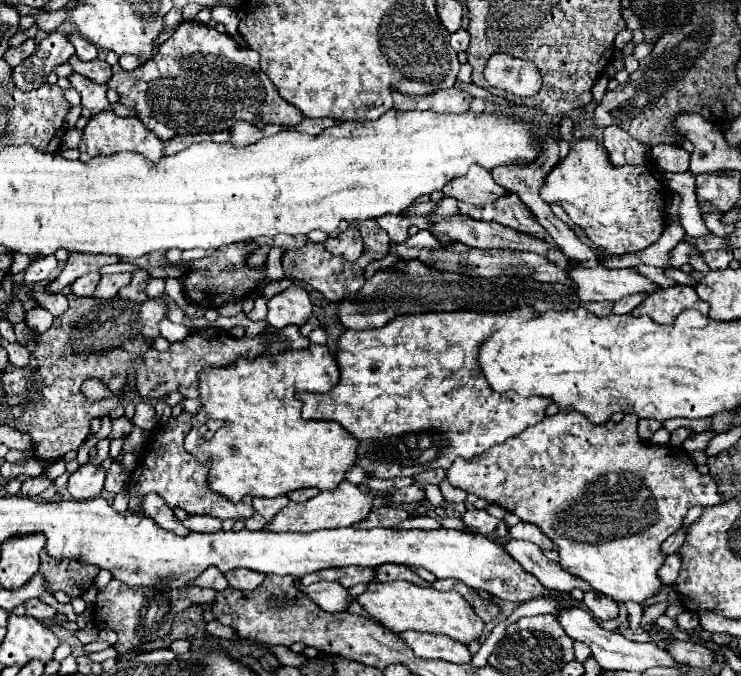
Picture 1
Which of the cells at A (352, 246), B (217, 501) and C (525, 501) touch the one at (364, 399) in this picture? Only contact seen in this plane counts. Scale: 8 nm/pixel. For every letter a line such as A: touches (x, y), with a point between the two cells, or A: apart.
A: apart
B: apart
C: touches (494, 445)

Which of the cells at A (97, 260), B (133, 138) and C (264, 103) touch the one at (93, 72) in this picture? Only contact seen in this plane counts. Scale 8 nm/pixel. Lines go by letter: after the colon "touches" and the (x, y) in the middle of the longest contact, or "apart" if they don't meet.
A: apart
B: apart
C: touches (110, 77)

